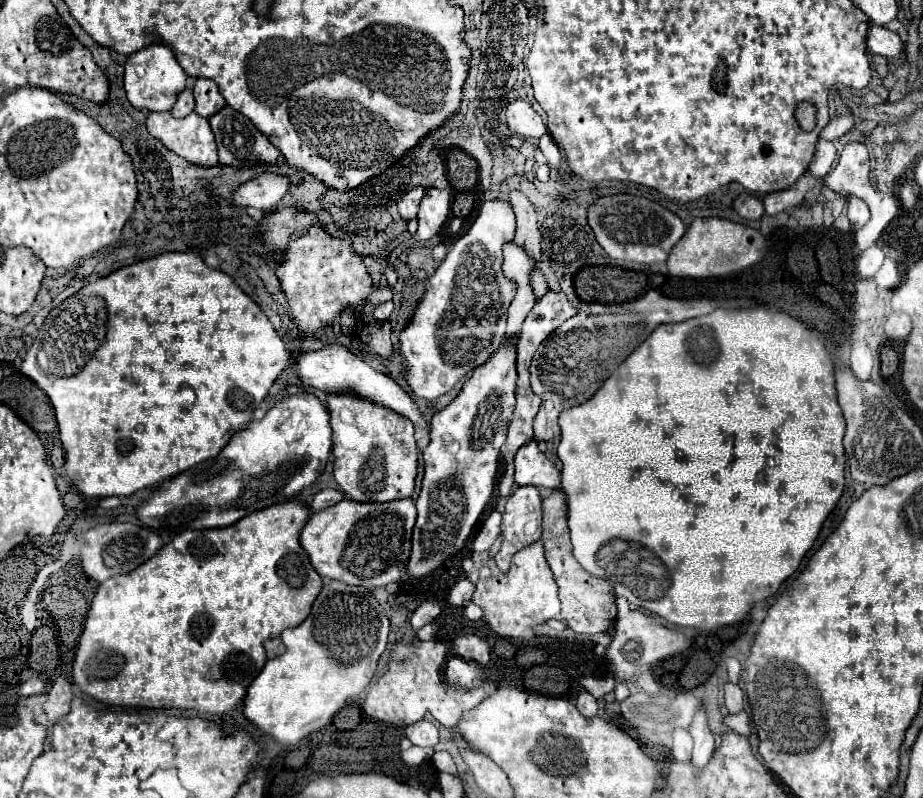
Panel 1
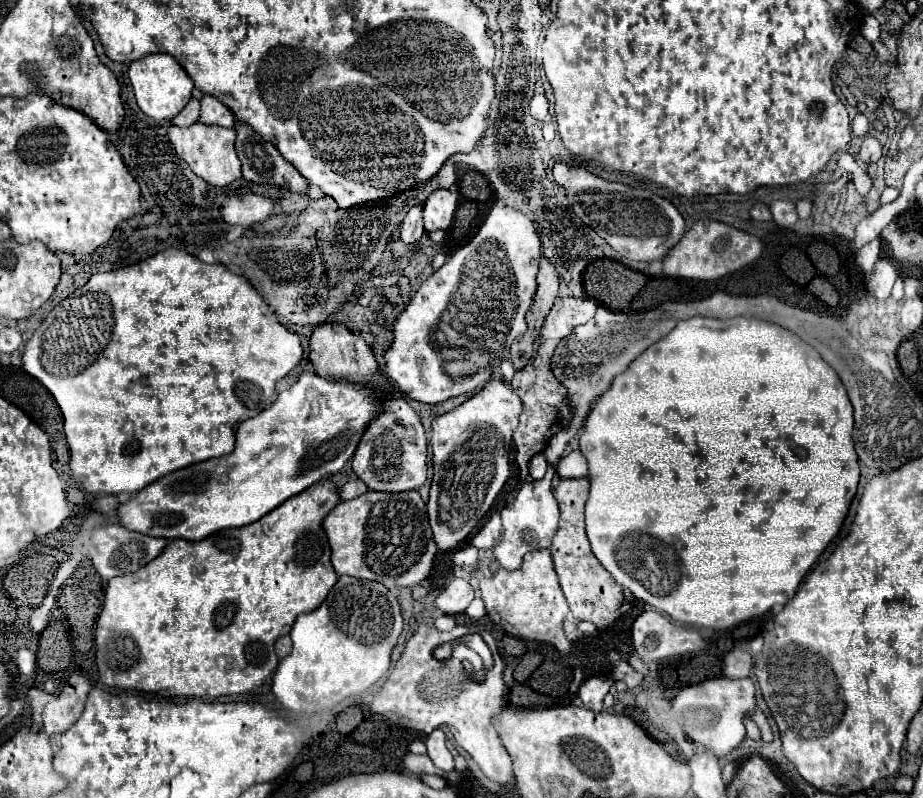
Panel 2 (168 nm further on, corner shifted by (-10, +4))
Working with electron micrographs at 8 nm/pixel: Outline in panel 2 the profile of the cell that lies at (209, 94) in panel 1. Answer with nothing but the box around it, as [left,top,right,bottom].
[199,96,235,128]

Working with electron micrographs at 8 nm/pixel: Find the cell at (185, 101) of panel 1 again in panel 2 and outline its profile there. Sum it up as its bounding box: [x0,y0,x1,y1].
[171,100,199,128]

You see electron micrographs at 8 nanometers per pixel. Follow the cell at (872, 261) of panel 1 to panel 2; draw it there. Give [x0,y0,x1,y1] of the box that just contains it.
[869,258,899,300]

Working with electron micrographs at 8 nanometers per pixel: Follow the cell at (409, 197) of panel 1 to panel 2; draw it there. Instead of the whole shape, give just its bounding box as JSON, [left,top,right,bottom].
[399,206,425,246]

